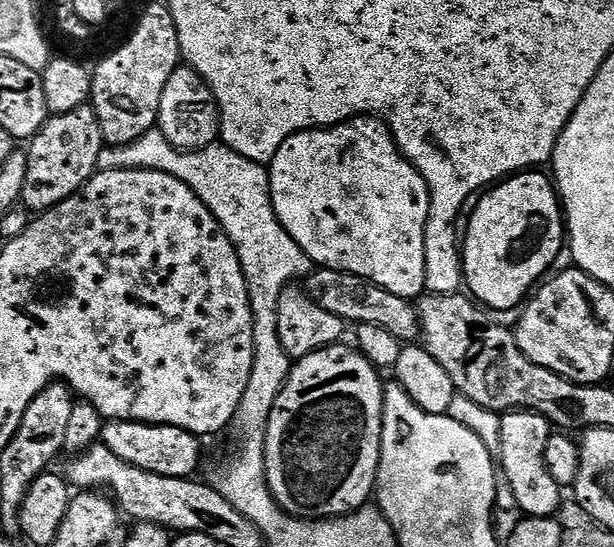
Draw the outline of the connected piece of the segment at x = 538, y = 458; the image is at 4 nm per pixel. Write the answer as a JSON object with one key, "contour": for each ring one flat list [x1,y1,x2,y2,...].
{"contour":[[509,411,500,415,500,424,502,433,498,463,503,478,514,489,517,508,521,512,524,510,525,516,555,516,562,506,562,489,546,467,546,441,550,441,554,434,552,424,536,411]]}

